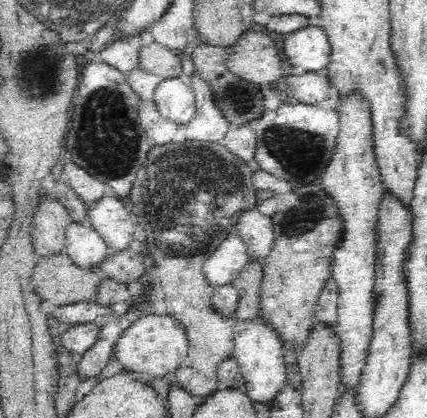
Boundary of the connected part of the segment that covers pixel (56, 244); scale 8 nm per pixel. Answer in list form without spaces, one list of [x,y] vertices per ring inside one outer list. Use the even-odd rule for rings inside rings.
[[[43,194],[38,200],[32,235],[35,251],[42,257],[61,252],[66,244],[66,226],[73,218],[52,194]]]

